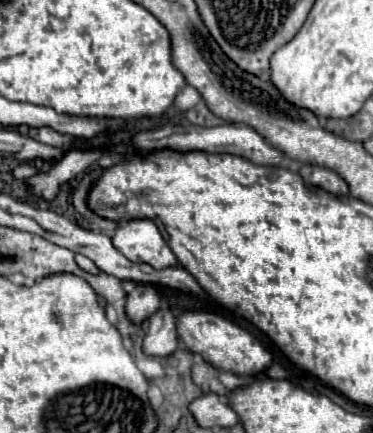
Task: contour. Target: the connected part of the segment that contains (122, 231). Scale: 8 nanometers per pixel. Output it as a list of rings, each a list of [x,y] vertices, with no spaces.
[[[132,219],[116,227],[112,237],[114,247],[134,263],[148,263],[154,269],[176,265],[176,257],[162,239],[152,219]]]

